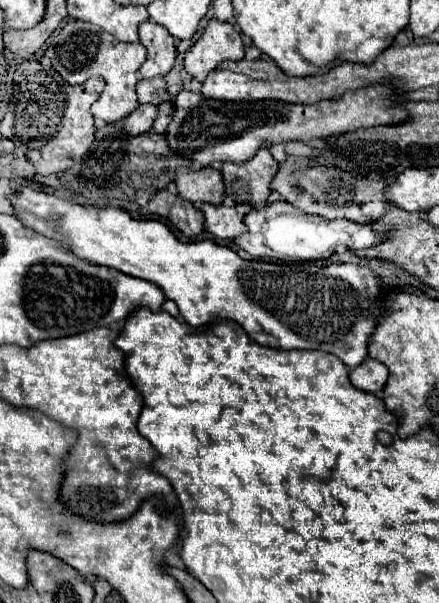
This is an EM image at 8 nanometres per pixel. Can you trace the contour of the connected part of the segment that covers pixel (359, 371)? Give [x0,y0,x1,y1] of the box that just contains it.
[351,359,389,395]

